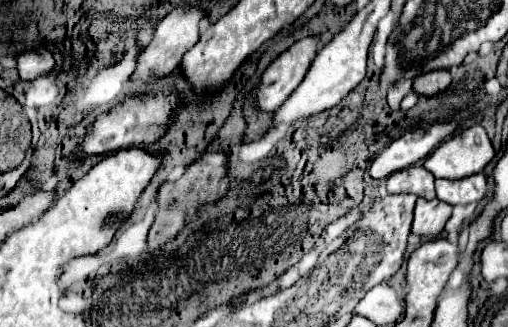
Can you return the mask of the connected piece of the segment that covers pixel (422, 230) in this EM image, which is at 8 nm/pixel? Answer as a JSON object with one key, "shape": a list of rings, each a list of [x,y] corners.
{"shape":[[[418,199],[416,209],[414,209],[414,223],[412,223],[412,233],[422,235],[422,237],[438,237],[444,231],[446,221],[452,215],[452,205],[432,199]]]}

